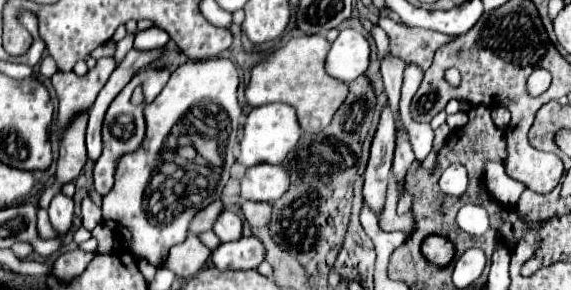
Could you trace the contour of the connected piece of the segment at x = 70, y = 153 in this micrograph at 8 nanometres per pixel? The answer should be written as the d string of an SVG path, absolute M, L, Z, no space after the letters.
M78 113L70 119L66 129L62 131L60 137L60 157L58 157L58 171L56 171L56 185L46 189L40 195L38 207L48 209L50 199L60 191L60 187L72 179L76 179L86 165L86 147L84 147L84 133L86 133L86 123L88 123L88 113Z

